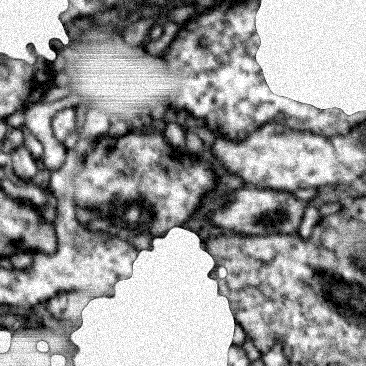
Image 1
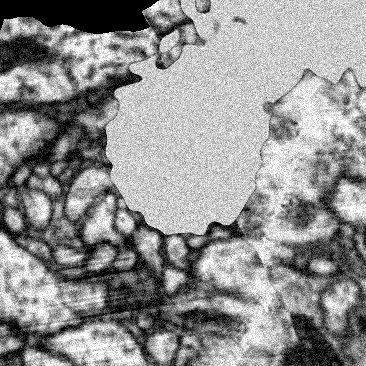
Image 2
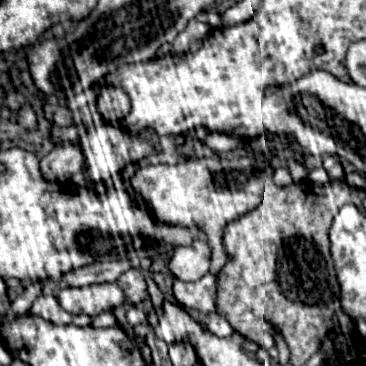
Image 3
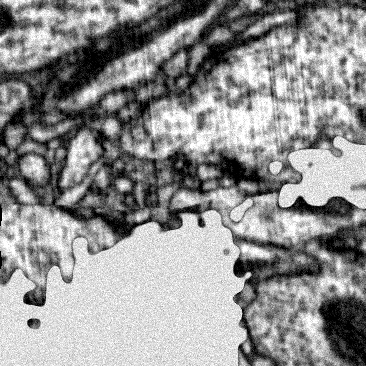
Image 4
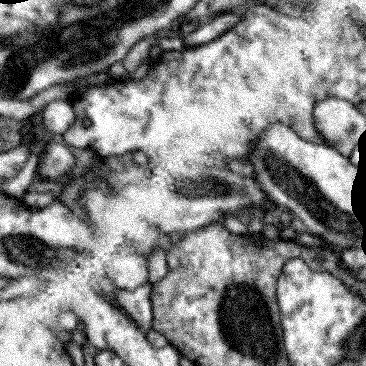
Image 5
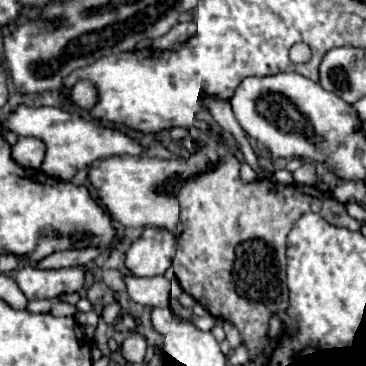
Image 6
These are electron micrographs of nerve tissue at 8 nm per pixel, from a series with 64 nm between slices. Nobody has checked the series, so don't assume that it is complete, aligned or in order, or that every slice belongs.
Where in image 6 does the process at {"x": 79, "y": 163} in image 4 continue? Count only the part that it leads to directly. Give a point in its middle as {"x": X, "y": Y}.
{"x": 29, "y": 153}

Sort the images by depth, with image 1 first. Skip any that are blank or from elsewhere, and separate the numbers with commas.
1, 2, 4, 5, 3, 6

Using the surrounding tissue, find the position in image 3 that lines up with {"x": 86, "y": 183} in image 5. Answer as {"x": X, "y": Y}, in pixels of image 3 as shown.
{"x": 147, "y": 167}

